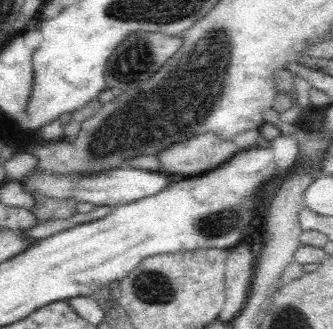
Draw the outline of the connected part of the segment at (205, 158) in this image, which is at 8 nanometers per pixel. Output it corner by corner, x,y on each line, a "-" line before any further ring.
201,134
165,148
165,152
159,154
161,172
197,174
213,170
238,151
237,145
231,140
223,140
216,134

